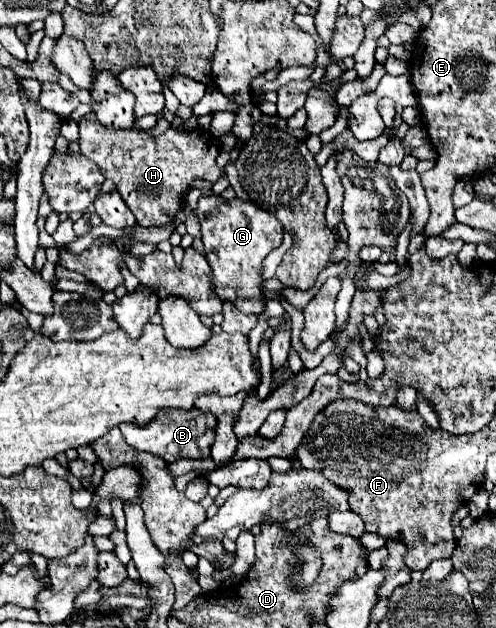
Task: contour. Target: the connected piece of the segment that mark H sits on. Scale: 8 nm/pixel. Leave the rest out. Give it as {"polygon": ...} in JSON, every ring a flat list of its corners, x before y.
{"polygon":[[93,113,79,119,79,149,81,153,99,165,103,175,115,181,123,201,133,211,137,225,141,227,167,227,173,225,175,215,183,209,185,191,195,181,215,183,223,169,217,167,217,141,211,131,201,127,193,131,167,129,159,137,151,137,143,129,111,131,99,125]]}

